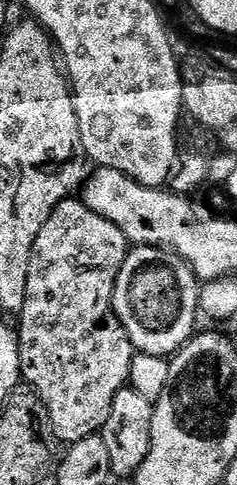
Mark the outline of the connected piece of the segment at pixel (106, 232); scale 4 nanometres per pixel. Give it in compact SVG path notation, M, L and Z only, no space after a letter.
M68 198L49 214L49 222L41 226L41 234L37 234L37 242L33 242L33 254L29 258L29 282L25 282L25 306L18 313L17 331L19 333L19 367L20 377L25 381L26 387L38 394L45 410L49 410L49 422L51 432L56 441L63 446L70 446L81 442L81 438L89 438L102 433L105 422L109 422L109 410L113 410L113 398L117 398L117 390L128 387L131 379L131 367L133 358L137 355L135 347L131 344L129 334L125 326L115 313L115 287L117 286L117 274L121 274L121 266L125 262L129 251L129 241L125 238L123 231L111 222L109 218L103 218L83 204L82 199Z

